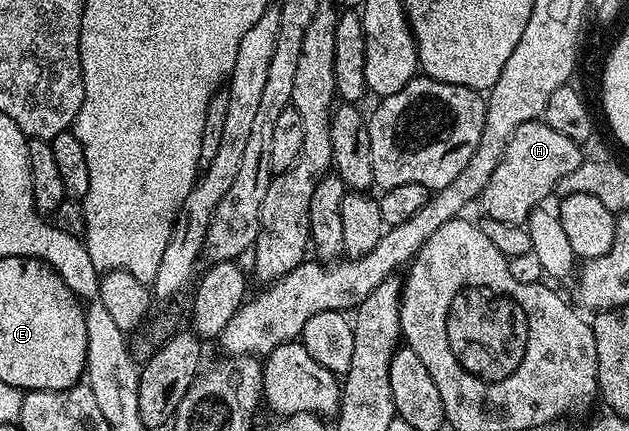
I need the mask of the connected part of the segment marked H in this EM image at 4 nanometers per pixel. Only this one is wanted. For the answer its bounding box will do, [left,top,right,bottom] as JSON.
[482,119,585,225]

